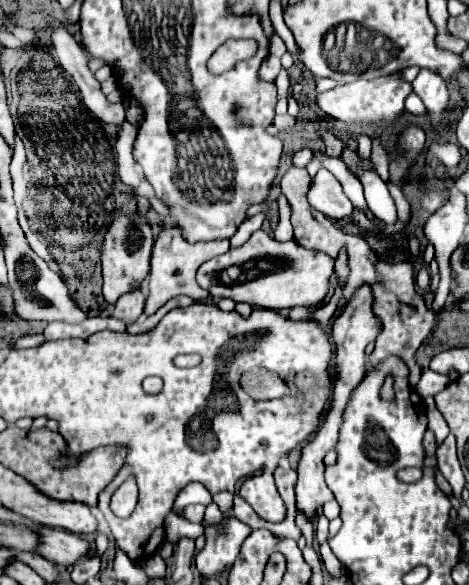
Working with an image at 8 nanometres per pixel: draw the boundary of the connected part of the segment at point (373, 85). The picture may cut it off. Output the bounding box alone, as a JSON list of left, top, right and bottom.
[317,72,413,122]

